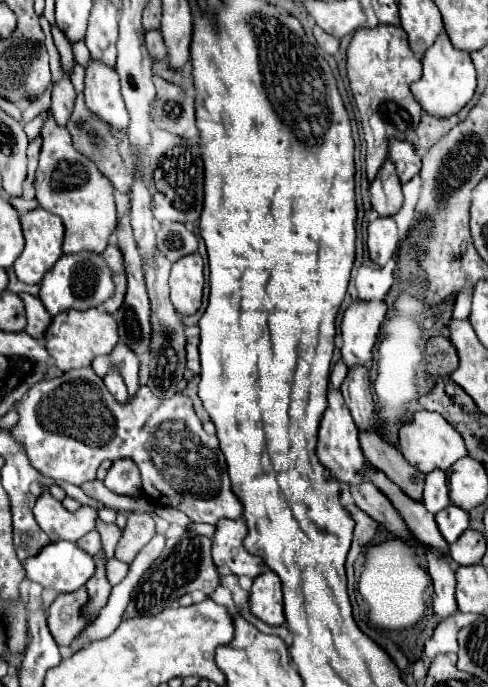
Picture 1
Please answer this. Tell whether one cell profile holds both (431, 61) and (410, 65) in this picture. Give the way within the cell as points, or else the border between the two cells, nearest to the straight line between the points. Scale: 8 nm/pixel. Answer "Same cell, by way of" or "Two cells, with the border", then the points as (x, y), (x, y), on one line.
Two cells, with the border (420, 58), (423, 70), (422, 77), (419, 77), (419, 80), (410, 86), (410, 90), (424, 112)

